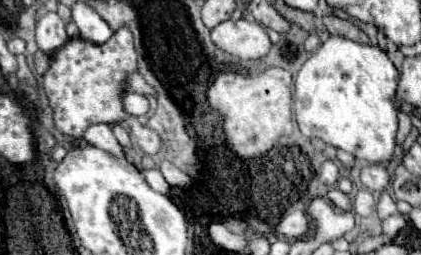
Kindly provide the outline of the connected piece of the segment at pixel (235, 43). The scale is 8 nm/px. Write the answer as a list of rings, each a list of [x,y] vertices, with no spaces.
[[[228,19],[222,25],[216,25],[210,35],[218,49],[240,59],[262,59],[270,51],[270,39],[264,27],[250,19]]]

